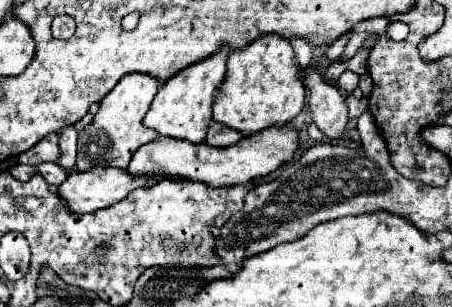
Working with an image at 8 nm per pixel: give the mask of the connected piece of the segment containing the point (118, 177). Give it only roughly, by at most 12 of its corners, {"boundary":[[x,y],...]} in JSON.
{"boundary":[[125,169],[71,171],[57,195],[75,213],[93,213],[163,175]]}

